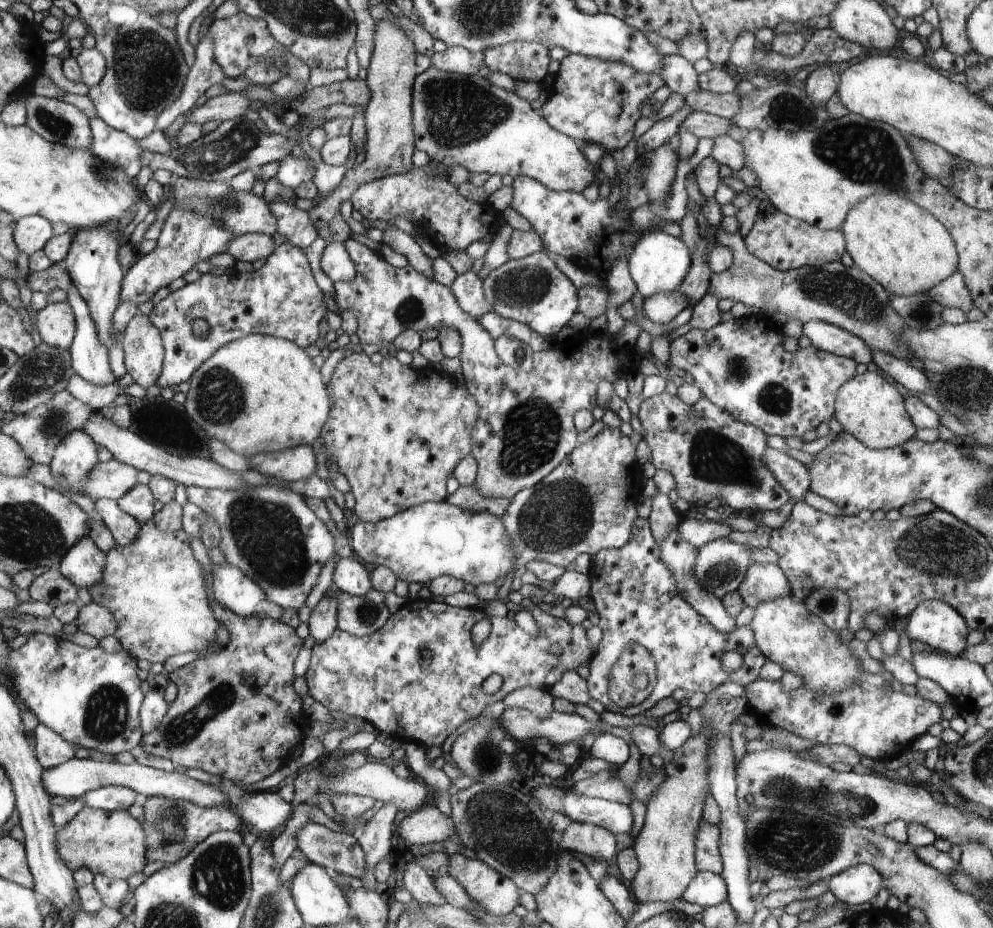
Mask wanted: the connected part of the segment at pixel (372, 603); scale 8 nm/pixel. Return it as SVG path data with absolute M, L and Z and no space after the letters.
M374 589L360 597L338 590L336 594L327 591L323 596L336 596L337 629L358 637L380 630L391 616L384 594Z

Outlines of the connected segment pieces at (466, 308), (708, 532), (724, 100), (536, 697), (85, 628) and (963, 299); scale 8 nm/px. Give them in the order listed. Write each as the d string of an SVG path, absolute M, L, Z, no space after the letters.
M476 272L459 274L450 284L449 290L456 298L460 309L474 318L493 312L492 304L484 296L483 281Z
M698 518L682 520L677 530L682 540L686 540L688 544L692 544L698 549L733 532L732 528L728 524L724 524L722 520L710 521L698 520Z
M701 89L684 96L684 104L690 106L693 111L706 112L706 114L720 116L730 121L740 112L740 106L742 106L740 96L735 91L718 94Z
M522 688L510 692L504 696L504 702L508 707L519 707L540 718L546 718L553 712L553 696L548 690L542 688Z
M79 603L79 612L74 622L78 631L92 635L98 641L117 633L117 620L113 612L98 603Z
M956 270L952 276L946 278L946 281L938 282L938 285L928 290L926 294L943 308L958 308L965 314L975 308L960 270Z

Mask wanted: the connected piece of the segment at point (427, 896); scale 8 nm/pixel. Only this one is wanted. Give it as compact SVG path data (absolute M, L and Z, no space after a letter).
M408 860L406 868L403 868L403 886L417 902L424 902L433 907L446 905L444 896L433 886L430 873L423 870L417 862Z

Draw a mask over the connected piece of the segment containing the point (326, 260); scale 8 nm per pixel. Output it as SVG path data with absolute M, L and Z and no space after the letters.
M330 242L322 252L320 266L324 274L334 283L337 281L354 282L356 266L344 242Z

